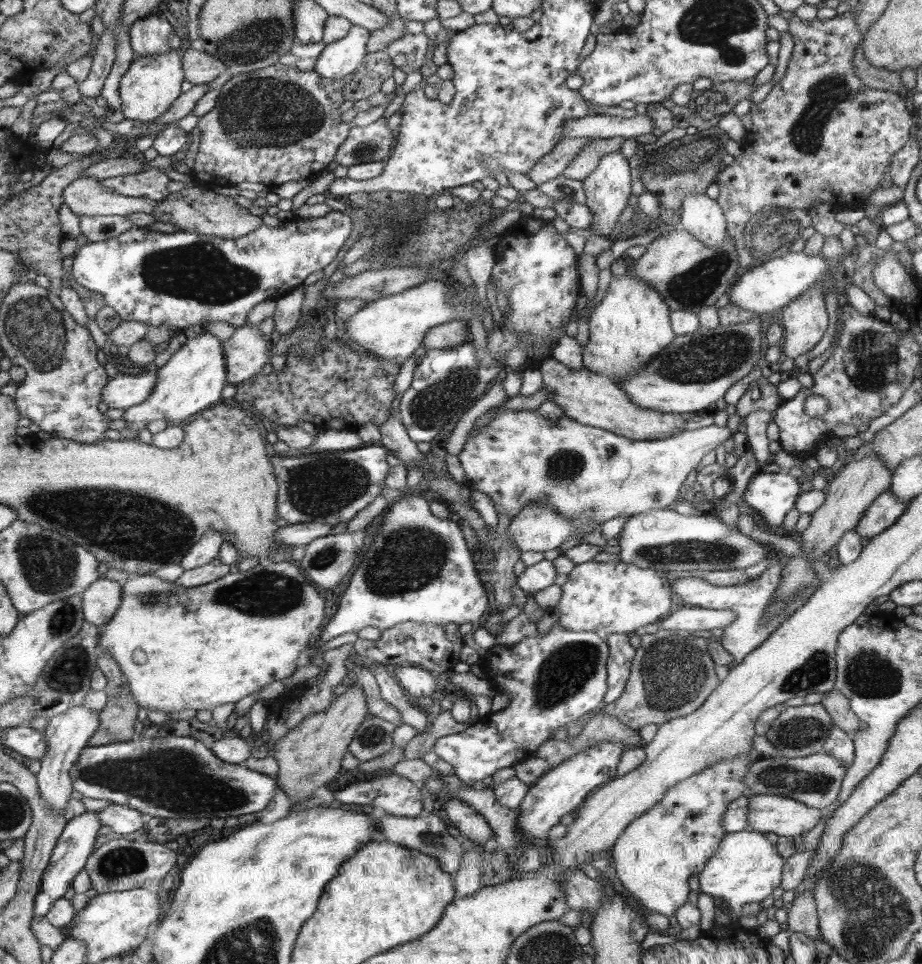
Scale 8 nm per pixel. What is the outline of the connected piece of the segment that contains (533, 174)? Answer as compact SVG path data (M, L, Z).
M567 138L554 145L554 150L537 162L527 174L528 178L538 187L546 181L554 180L570 166L570 162L582 152L581 148L591 143L595 138Z

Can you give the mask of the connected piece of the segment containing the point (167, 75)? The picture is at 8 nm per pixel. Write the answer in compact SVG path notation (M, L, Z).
M174 47L168 54L136 57L129 70L122 76L120 82L120 101L125 118L140 120L140 122L156 122L162 114L168 112L182 93L180 84L184 80L184 72L180 62L180 54Z

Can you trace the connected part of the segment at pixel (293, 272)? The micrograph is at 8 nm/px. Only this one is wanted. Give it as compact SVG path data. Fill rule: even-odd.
M332 210L328 214L318 218L299 218L294 216L292 219L284 221L283 226L270 227L263 224L254 230L253 233L247 234L242 238L235 238L234 240L196 233L166 233L158 230L148 230L146 227L135 227L112 239L84 244L74 257L71 276L84 288L102 294L105 305L110 306L116 311L123 321L143 322L147 326L162 326L165 324L178 333L184 332L189 326L194 324L205 325L210 322L228 322L228 324L240 328L244 326L248 313L256 304L260 304L260 302L266 300L278 301L290 290L302 285L306 277L310 276L312 272L323 270L328 264L332 264L332 261L336 258L336 254L340 252L340 248L344 246L344 242L350 236L351 226L351 218L346 215L346 212Z

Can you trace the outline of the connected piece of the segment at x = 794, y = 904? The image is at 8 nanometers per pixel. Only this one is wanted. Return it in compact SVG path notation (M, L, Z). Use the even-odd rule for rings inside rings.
M804 891L790 903L788 912L788 925L790 932L803 932L808 936L822 939L819 929L819 916L817 904L812 891Z

